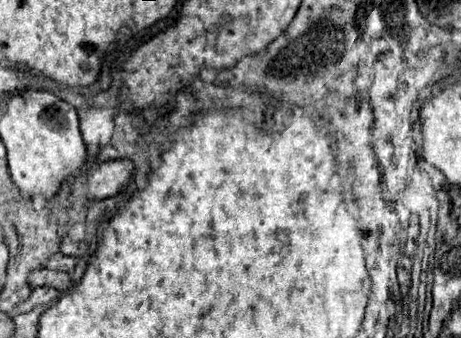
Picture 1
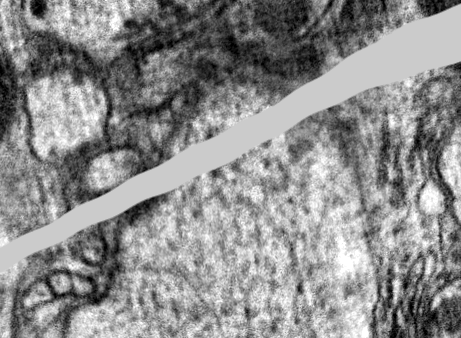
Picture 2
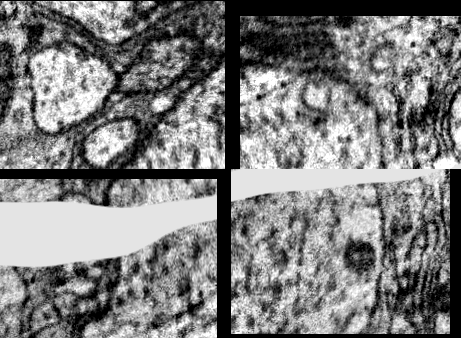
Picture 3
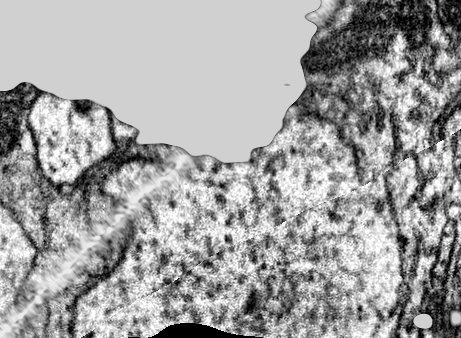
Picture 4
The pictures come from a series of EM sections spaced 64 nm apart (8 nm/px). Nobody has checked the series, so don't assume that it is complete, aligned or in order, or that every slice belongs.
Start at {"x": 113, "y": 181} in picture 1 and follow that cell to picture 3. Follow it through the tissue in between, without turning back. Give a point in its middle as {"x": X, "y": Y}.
{"x": 117, "y": 137}

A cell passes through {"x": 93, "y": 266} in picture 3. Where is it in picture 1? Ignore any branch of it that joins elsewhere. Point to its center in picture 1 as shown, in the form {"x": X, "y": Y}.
{"x": 71, "y": 248}

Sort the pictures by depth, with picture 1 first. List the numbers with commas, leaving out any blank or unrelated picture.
1, 4, 2, 3

